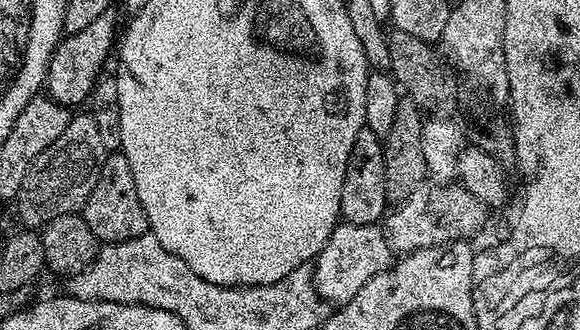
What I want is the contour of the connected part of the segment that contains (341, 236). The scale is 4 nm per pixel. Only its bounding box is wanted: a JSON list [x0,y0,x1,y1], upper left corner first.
[312,222,395,306]

